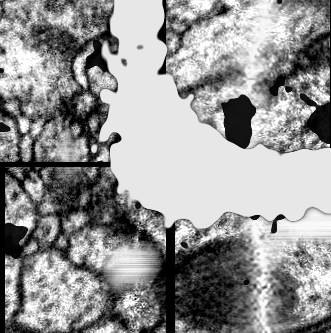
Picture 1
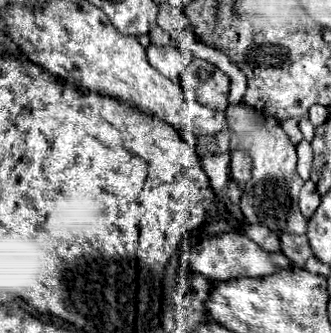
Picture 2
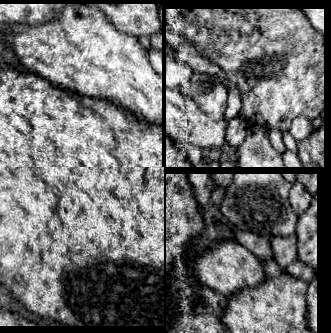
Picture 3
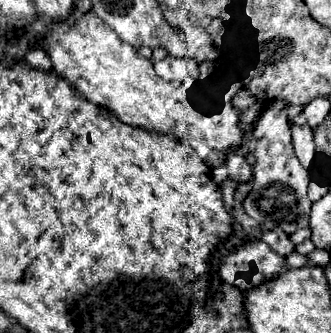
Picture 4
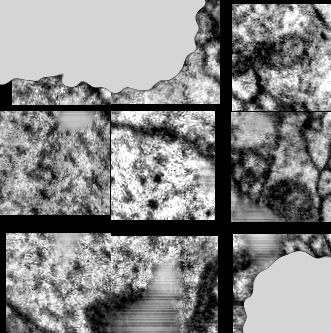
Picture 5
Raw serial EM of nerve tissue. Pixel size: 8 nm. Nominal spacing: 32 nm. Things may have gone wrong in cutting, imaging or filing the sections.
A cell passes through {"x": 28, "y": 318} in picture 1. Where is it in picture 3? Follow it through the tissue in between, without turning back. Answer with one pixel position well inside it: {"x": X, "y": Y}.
{"x": 274, "y": 324}

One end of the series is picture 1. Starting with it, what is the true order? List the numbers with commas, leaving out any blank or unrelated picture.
1, 2, 3, 4, 5

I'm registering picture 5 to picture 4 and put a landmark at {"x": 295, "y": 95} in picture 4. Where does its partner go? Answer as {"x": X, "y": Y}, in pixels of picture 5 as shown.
{"x": 312, "y": 104}

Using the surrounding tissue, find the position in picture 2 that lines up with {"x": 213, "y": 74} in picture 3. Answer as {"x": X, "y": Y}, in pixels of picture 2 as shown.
{"x": 215, "y": 59}

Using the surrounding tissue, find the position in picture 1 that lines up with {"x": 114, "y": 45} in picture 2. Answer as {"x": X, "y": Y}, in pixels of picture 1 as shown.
{"x": 211, "y": 32}

